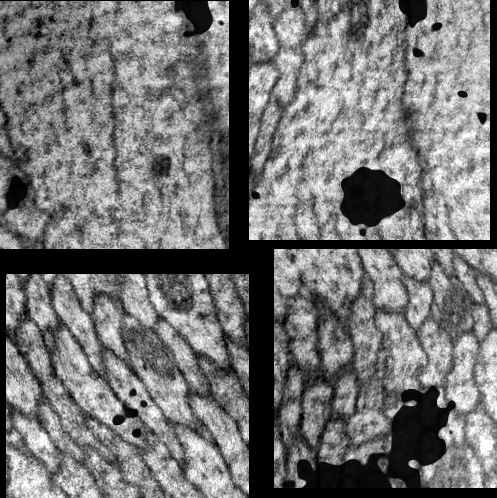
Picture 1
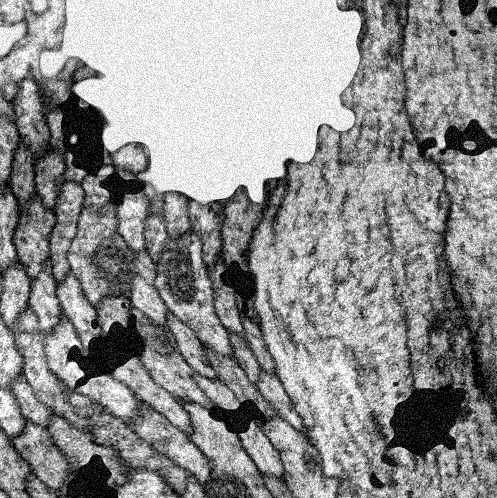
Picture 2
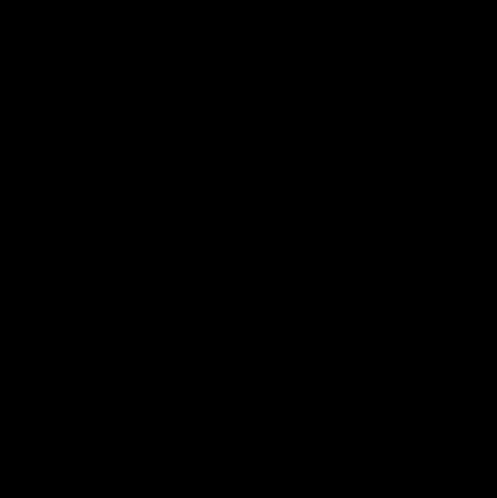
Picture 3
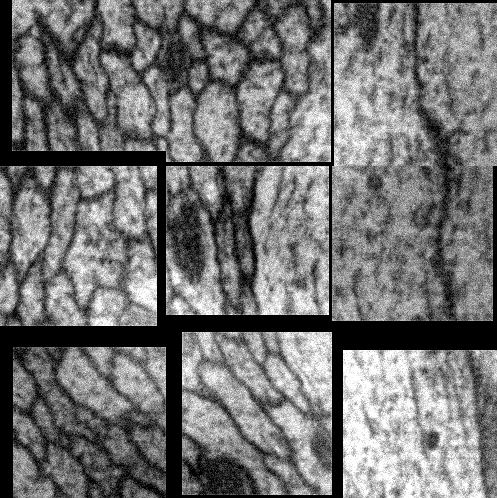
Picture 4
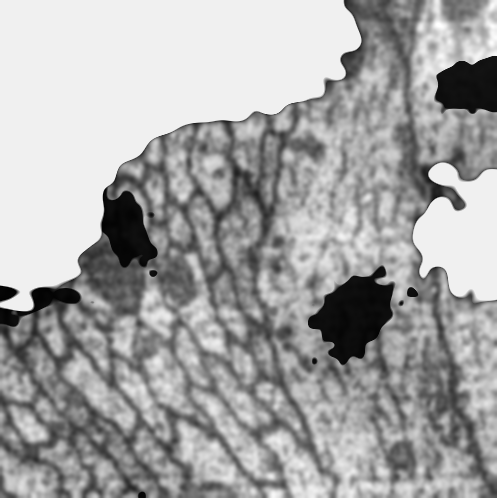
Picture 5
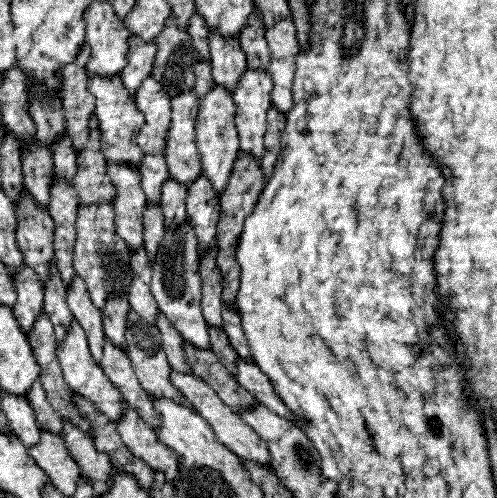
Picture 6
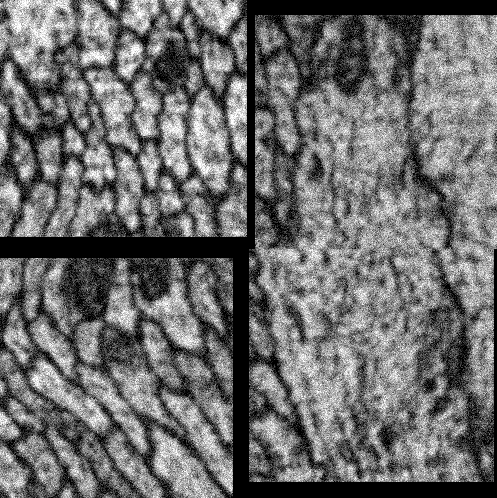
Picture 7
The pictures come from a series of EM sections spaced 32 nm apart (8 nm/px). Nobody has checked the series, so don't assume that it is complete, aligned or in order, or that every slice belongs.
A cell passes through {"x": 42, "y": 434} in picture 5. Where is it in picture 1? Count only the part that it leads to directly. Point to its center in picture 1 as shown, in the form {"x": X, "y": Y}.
{"x": 35, "y": 435}

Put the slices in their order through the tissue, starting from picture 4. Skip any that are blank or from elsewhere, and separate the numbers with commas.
4, 1, 6, 2, 7, 5

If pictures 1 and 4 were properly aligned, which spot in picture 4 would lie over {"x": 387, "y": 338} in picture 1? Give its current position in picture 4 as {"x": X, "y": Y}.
{"x": 114, "y": 83}

